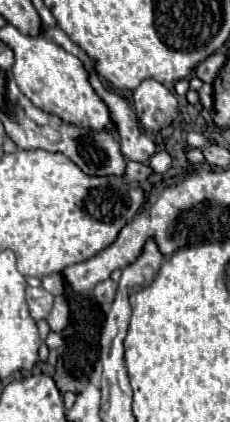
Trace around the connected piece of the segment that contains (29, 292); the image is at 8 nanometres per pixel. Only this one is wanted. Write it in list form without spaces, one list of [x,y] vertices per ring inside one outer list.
[[[42,286],[40,288],[26,288],[26,302],[28,302],[28,308],[30,308],[30,314],[34,320],[42,320],[50,314],[52,310],[52,302],[54,302],[54,296],[50,292],[46,292]]]

